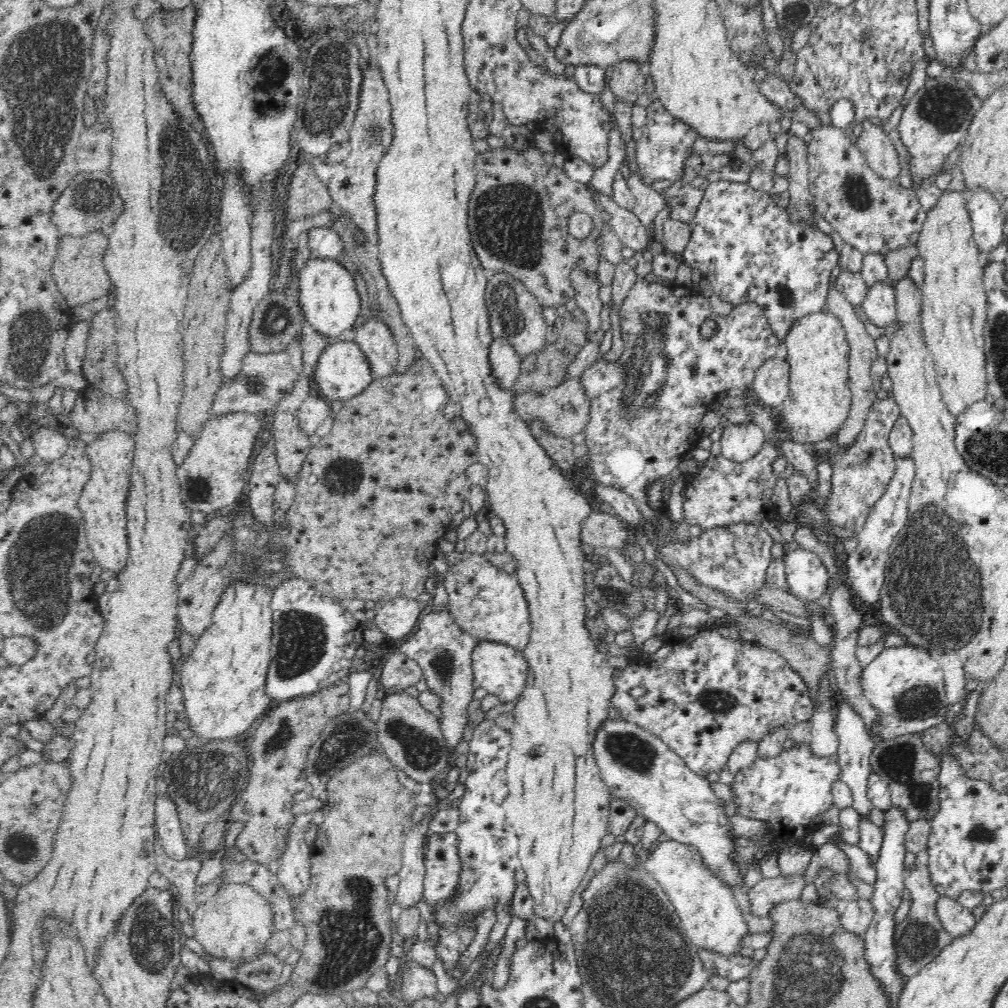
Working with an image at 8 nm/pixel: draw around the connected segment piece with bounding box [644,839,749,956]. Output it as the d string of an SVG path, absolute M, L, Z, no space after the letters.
M674 839L663 841L650 852L644 870L666 891L681 927L697 948L722 956L740 954L742 939L749 934L740 905L729 885L706 867L697 849Z

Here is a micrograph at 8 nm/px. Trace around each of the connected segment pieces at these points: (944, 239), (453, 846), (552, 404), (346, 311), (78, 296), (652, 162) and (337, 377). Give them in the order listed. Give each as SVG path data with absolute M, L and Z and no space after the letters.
M943 191L935 207L927 212L919 240L918 255L924 259L922 277L922 327L933 358L937 384L948 412L956 418L974 403L989 400L985 369L984 328L987 322L987 296L983 284L983 255L972 236L970 215L964 205L964 192Z
M430 833L427 838L424 861L423 899L434 907L438 902L446 902L456 894L456 882L461 872L458 857L458 835Z
M580 377L563 381L559 386L551 387L542 394L516 392L514 394L512 411L526 423L528 428L534 421L540 421L544 431L562 439L571 439L585 431L590 418L590 400L586 397Z
M310 257L299 274L299 308L309 327L309 331L324 337L336 338L346 330L354 330L361 313L360 297L352 274L337 260L319 260Z
M101 231L88 233L83 237L63 235L59 240L58 254L51 270L58 291L70 310L83 306L90 300L104 296L112 284L110 276L104 269L104 254L108 250L107 237Z
M655 96L654 101L645 109L647 114L646 122L641 126L642 136L634 142L634 145L636 145L636 154L634 154L636 170L634 170L634 175L638 175L638 177L642 179L642 183L650 187L652 187L652 184L656 182L656 180L669 180L671 183L680 180L683 175L684 163L686 159L692 155L692 145L700 136L691 126L672 116Z
M338 341L323 349L314 370L312 370L311 378L318 383L324 399L345 401L360 396L362 392L366 391L371 384L373 375L370 363L357 342Z

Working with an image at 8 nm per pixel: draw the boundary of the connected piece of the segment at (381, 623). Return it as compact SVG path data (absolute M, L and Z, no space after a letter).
M396 597L384 600L382 607L375 612L374 622L386 636L400 639L414 630L422 610L416 599Z

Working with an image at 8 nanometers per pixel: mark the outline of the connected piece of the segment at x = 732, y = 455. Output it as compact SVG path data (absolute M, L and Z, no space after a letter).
M756 422L725 426L720 438L720 454L728 462L744 463L762 448L765 442L762 428Z

